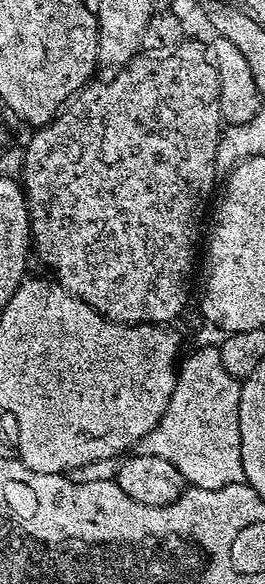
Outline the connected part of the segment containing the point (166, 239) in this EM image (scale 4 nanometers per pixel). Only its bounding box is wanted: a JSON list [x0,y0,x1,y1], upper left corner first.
[20,39,224,326]

